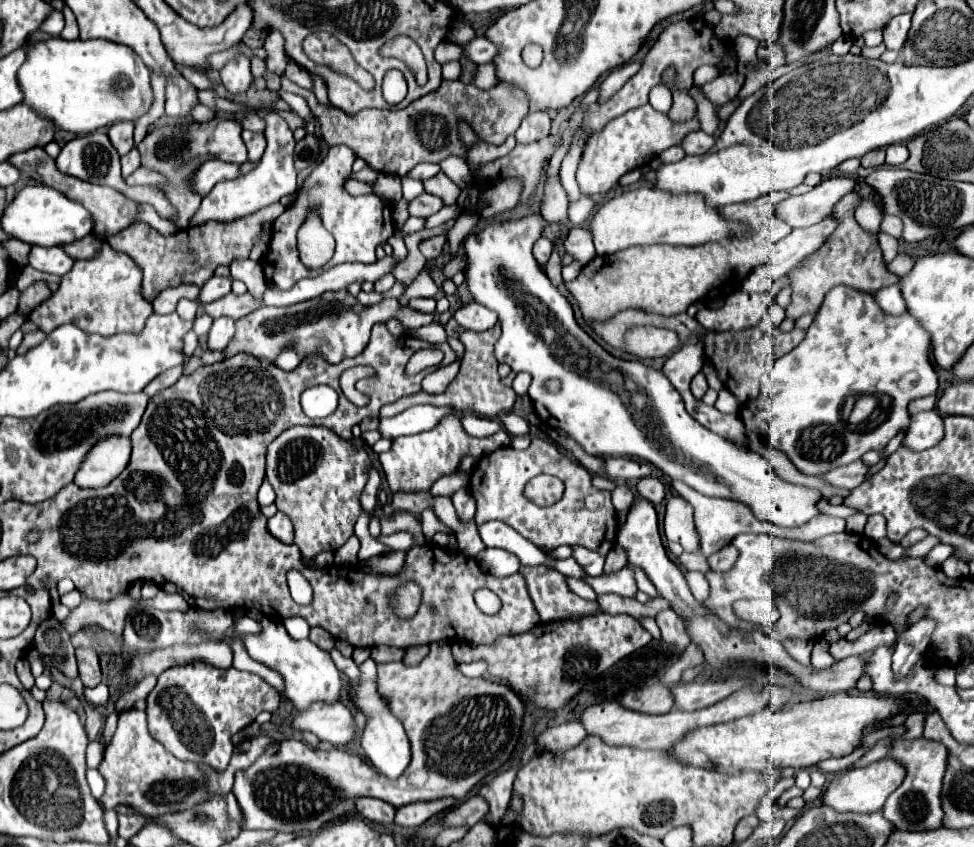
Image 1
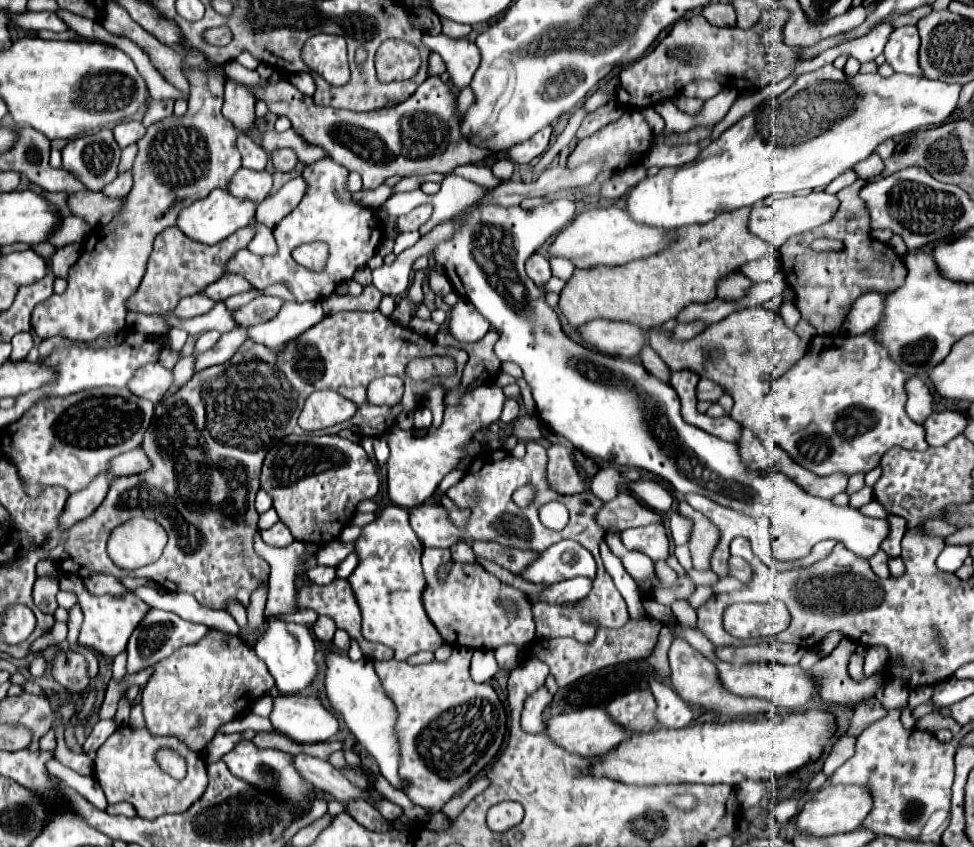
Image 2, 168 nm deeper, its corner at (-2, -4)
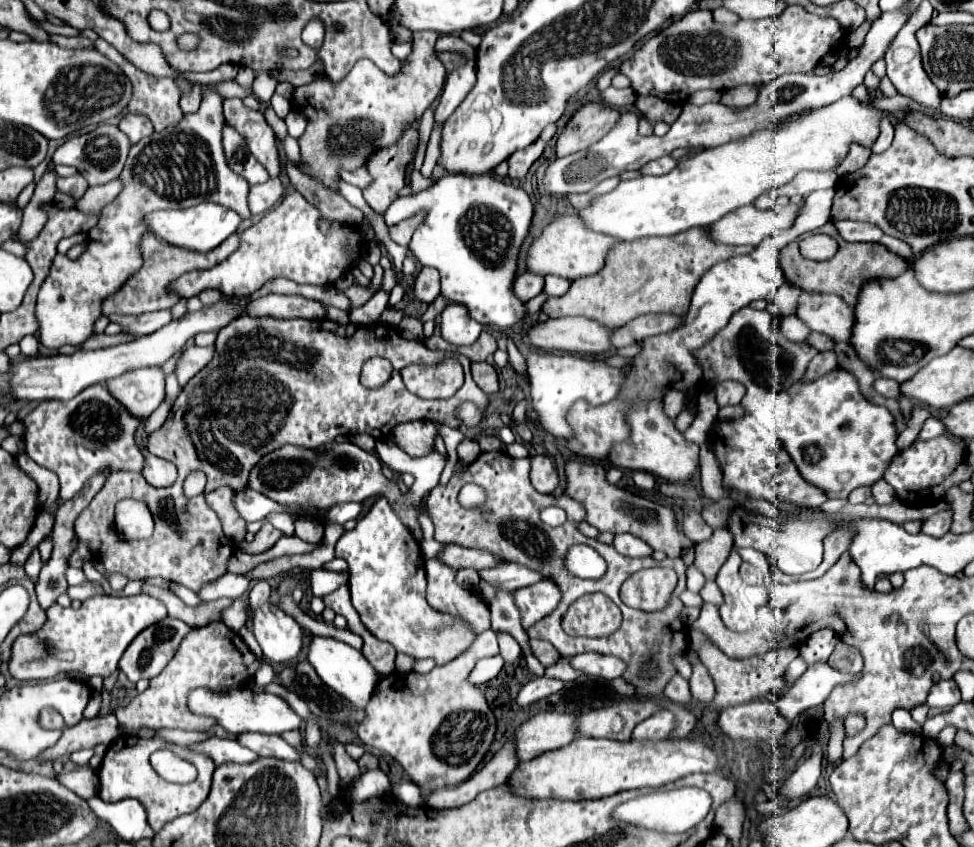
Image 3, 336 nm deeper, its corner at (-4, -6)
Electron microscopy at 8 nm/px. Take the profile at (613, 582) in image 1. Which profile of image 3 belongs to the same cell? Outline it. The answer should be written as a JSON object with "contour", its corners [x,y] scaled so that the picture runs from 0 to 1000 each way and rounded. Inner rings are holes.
{"contour":[[[557,685],[551,687],[549,692],[539,692],[537,697],[527,699],[527,704],[529,704],[529,713],[535,720],[535,732],[539,741],[566,725],[576,711],[578,699],[570,687]]]}

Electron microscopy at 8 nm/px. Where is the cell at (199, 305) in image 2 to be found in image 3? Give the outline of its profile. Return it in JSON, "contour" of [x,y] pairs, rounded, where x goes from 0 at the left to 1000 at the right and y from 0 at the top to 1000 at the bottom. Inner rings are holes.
{"contour":[[[163,366],[163,368],[155,368],[155,371],[147,371],[147,373],[120,373],[120,371],[114,371],[112,375],[114,375],[114,380],[122,380],[126,385],[126,392],[132,392],[141,399],[147,397],[147,394],[155,394],[155,392],[167,387],[169,383],[178,380],[176,366]]]}

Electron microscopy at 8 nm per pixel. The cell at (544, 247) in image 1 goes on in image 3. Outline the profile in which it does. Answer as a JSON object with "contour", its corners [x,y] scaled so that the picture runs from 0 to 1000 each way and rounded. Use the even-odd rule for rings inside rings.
{"contour":[[[537,321],[529,331],[529,347],[533,347],[533,352],[541,357],[553,345],[557,345],[557,335],[560,335],[560,326],[549,323],[549,321]]]}

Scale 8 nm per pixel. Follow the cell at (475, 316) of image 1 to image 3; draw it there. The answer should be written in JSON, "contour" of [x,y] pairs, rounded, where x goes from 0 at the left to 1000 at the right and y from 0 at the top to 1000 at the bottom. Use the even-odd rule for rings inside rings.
{"contour":[[[461,359],[453,371],[453,397],[467,409],[486,406],[494,390],[496,383],[488,380],[473,359]]]}

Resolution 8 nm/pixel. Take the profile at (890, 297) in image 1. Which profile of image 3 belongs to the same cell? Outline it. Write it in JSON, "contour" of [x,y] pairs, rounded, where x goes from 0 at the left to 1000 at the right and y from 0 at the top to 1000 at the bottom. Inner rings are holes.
{"contour":[[[822,347],[816,371],[824,375],[824,380],[833,385],[833,390],[845,392],[857,404],[872,406],[878,385],[878,368],[863,352]]]}

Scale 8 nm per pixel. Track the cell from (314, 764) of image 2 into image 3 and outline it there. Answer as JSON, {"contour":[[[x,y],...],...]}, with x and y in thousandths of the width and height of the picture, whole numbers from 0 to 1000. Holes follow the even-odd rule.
{"contour":[[[247,867],[245,876],[249,876],[249,881],[262,885],[266,893],[272,895],[284,895],[284,897],[293,897],[293,900],[309,900],[307,885],[303,881],[299,881],[297,876],[293,876],[289,869],[284,867]]]}

